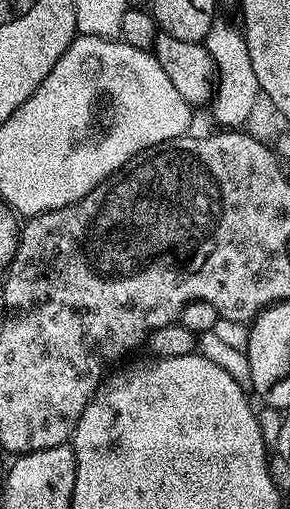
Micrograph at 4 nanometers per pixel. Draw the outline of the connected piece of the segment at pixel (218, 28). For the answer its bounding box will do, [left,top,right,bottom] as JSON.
[205,18,261,130]

